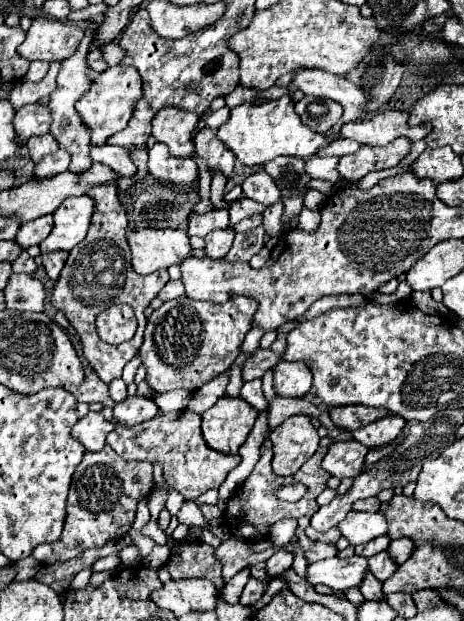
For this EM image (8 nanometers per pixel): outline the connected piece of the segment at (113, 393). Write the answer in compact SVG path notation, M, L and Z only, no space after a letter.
M122 378L112 380L110 386L108 386L108 390L110 390L110 398L112 398L114 402L120 402L120 400L126 398L126 384L124 384Z

